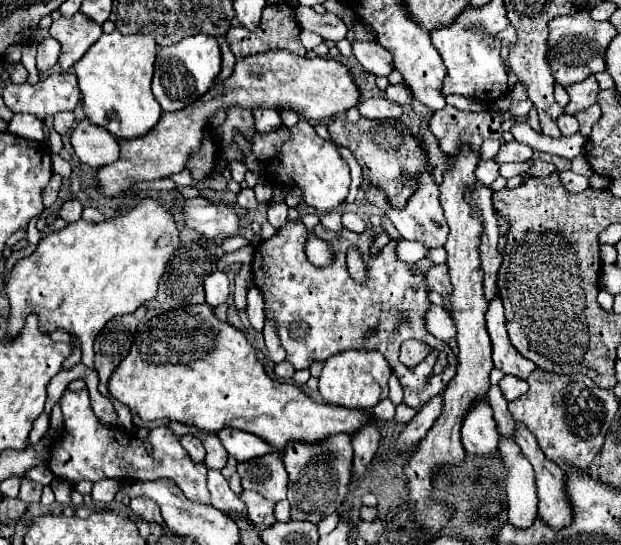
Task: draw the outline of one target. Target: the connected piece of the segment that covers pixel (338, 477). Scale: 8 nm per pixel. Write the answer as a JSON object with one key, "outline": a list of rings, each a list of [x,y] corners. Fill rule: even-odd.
{"outline":[[[336,434],[322,444],[300,444],[292,442],[284,450],[284,466],[290,474],[288,502],[292,504],[292,518],[318,524],[322,518],[334,514],[346,492],[352,474],[352,444],[348,434]]]}

